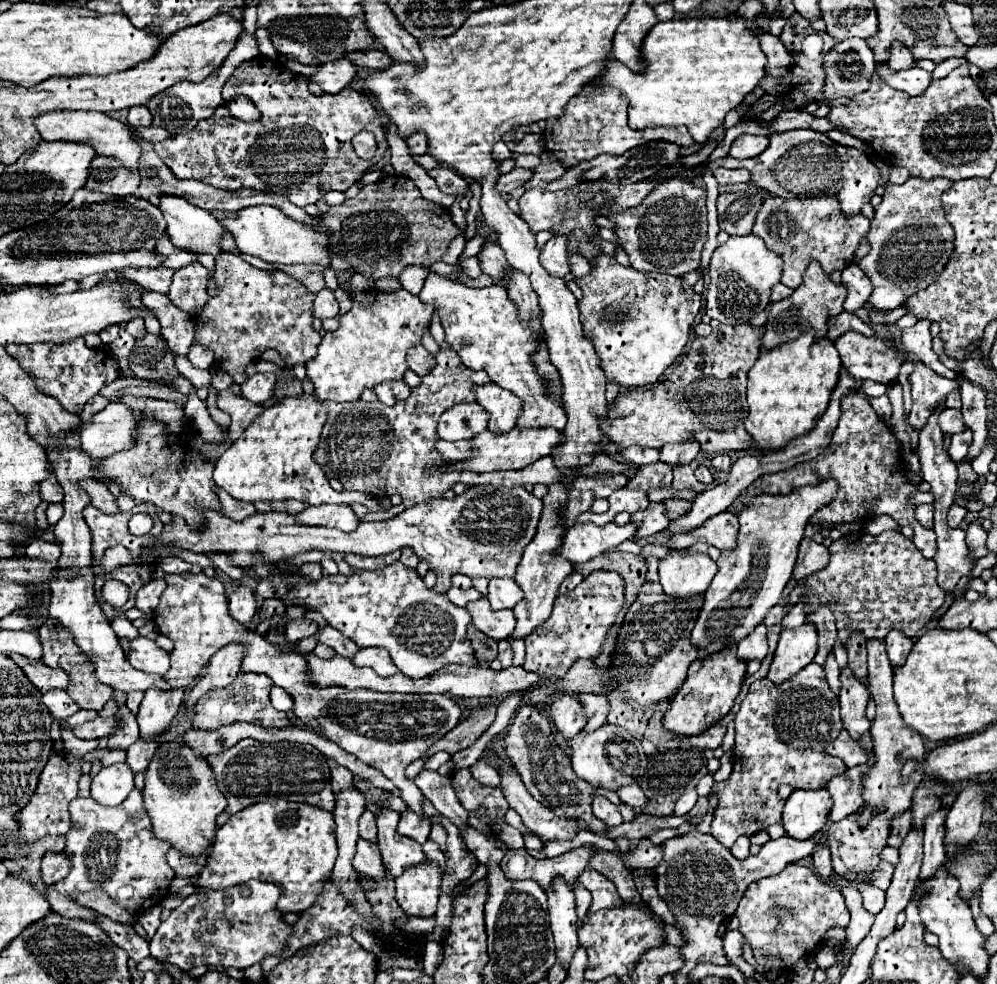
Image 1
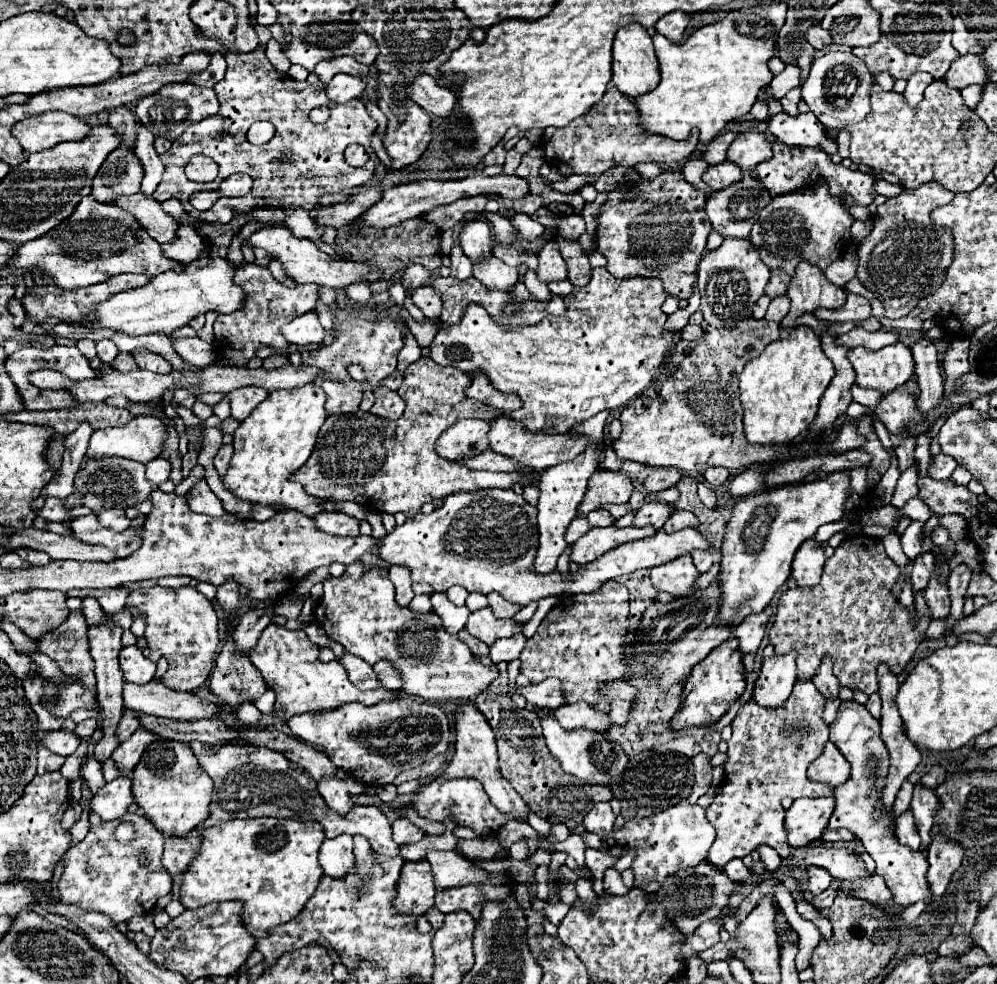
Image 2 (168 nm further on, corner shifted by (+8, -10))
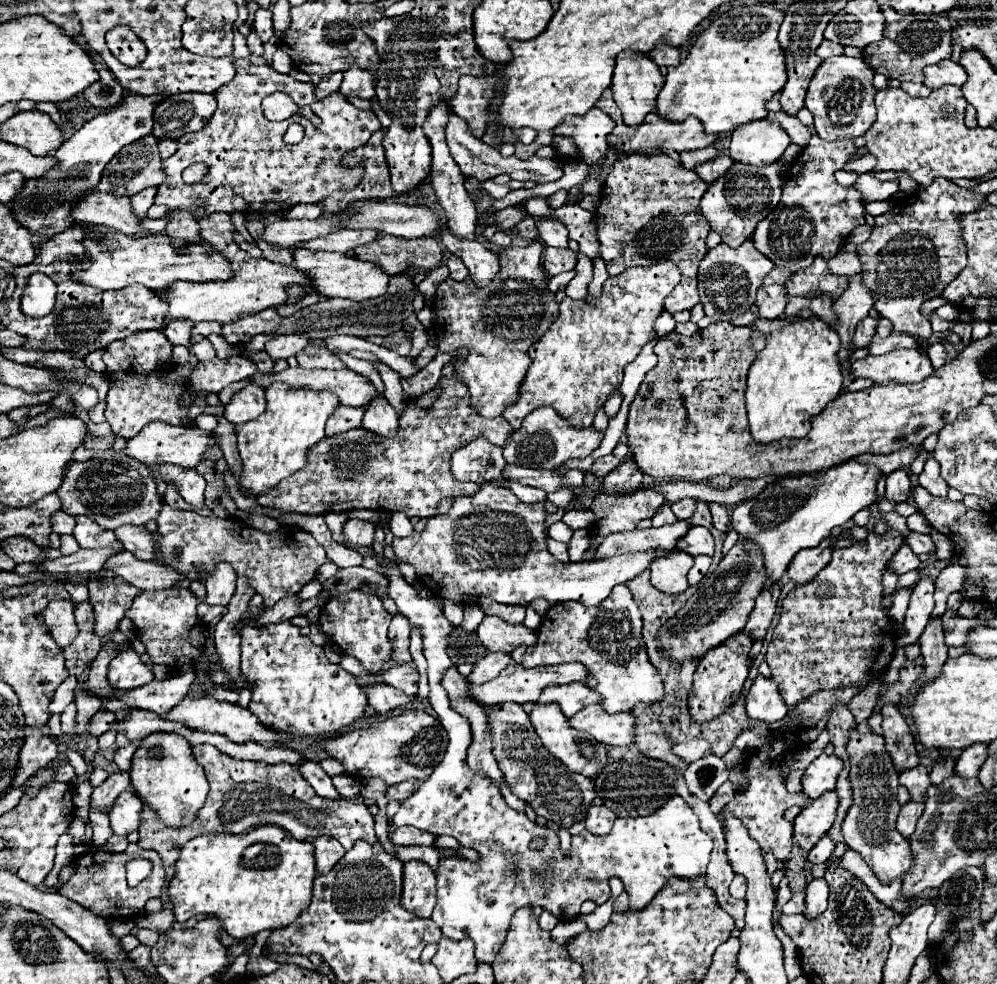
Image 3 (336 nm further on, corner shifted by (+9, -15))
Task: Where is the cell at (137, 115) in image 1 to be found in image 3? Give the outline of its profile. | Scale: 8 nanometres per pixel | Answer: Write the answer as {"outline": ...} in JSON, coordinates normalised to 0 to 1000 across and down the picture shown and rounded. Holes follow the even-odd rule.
{"outline":[[[146,191],[140,197],[134,197],[134,201],[130,201],[132,213],[134,213],[134,217],[138,217],[138,222],[144,222],[146,220],[148,211],[152,209],[154,199],[156,199],[156,191]]]}

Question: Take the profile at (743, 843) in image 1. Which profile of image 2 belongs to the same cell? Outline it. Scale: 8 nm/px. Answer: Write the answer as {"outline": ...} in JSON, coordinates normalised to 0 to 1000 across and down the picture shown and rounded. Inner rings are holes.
{"outline":[[[733,873],[725,885],[731,889],[731,893],[751,893],[753,885],[747,881],[747,877],[743,873]]]}

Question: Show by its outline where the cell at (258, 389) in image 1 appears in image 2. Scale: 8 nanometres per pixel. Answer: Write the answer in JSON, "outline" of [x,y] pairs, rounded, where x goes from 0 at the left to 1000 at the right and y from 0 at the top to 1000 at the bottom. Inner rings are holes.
{"outline":[[[242,393],[230,399],[232,405],[232,424],[238,428],[244,428],[250,424],[250,420],[264,408],[268,405],[270,397],[264,393]]]}

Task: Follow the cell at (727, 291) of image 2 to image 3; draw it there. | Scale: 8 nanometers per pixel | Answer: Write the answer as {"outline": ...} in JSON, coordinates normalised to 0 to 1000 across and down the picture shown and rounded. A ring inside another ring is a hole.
{"outline":[[[750,242],[742,252],[732,252],[720,248],[712,252],[700,272],[700,297],[708,321],[714,325],[734,325],[754,313],[758,295],[764,283],[776,272],[774,264],[756,252],[756,246]]]}

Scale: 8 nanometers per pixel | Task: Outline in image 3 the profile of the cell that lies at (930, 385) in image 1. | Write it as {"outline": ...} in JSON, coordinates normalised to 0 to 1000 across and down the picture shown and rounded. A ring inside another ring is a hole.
{"outline":[[[901,478],[889,484],[889,502],[887,506],[893,510],[909,510],[913,506],[913,486],[909,478]]]}

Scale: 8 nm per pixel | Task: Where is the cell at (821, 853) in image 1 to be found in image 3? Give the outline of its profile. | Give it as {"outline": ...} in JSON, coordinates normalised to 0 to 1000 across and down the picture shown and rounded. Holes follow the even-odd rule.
{"outline":[[[814,894],[808,902],[808,925],[806,925],[806,933],[816,935],[818,931],[822,931],[828,925],[828,915],[830,915],[830,902],[828,902],[828,894]]]}

